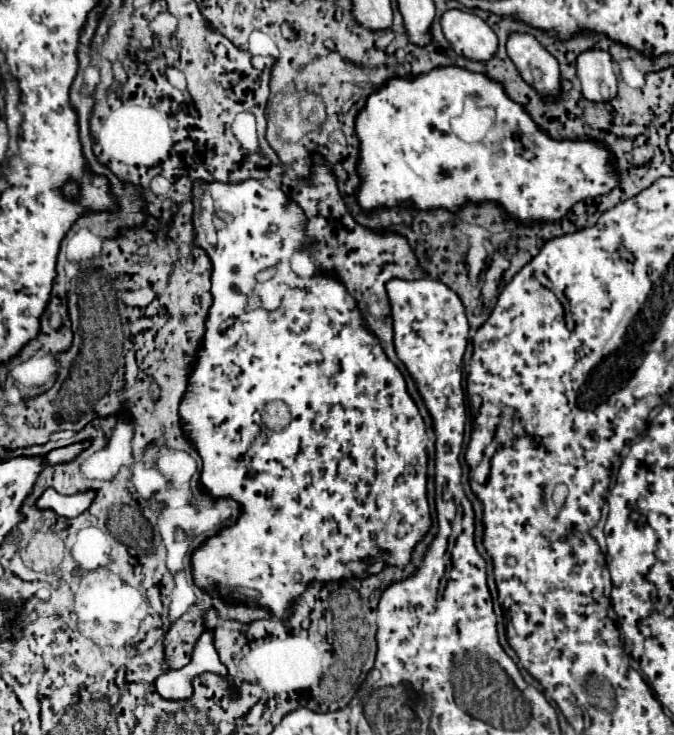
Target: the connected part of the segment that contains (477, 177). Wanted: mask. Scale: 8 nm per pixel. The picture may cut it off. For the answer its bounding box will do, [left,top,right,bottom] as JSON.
[354,66,620,224]

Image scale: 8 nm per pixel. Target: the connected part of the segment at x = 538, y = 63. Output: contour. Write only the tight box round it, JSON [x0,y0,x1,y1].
[506,34,560,96]

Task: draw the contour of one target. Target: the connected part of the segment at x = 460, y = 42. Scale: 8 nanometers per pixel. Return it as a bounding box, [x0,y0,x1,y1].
[440,10,498,60]

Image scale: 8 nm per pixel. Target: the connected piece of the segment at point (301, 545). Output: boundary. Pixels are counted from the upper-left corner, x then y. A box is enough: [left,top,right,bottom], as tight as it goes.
[178,180,432,620]

